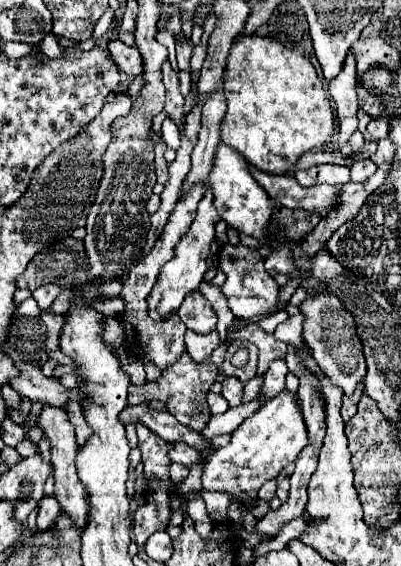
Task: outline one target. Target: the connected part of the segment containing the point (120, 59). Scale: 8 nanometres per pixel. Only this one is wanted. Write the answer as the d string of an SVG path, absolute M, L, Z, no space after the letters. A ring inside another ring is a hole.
M109 41L109 51L111 51L111 57L115 61L115 65L127 73L129 77L137 77L143 73L143 59L141 59L141 53L137 47L129 47L121 41Z

